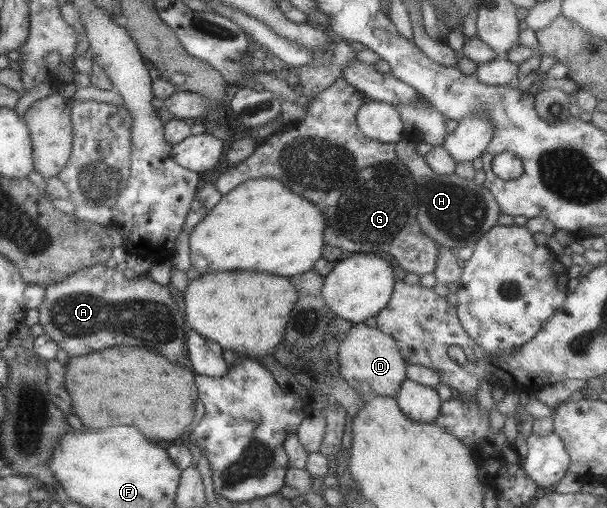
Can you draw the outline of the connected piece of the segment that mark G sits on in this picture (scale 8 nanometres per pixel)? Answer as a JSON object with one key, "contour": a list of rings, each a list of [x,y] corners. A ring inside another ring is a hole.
{"contour":[[[339,77],[329,88],[318,92],[315,99],[305,105],[305,118],[283,125],[281,131],[264,138],[254,152],[240,163],[229,166],[216,181],[216,189],[222,194],[231,192],[242,182],[255,178],[276,178],[295,194],[317,204],[325,220],[351,220],[351,222],[325,222],[325,242],[349,252],[357,250],[357,244],[369,246],[363,252],[384,255],[397,262],[407,273],[419,276],[436,269],[438,244],[427,236],[418,223],[419,197],[417,187],[406,164],[396,153],[396,143],[382,143],[367,138],[359,130],[356,116],[365,103],[361,91]]]}

